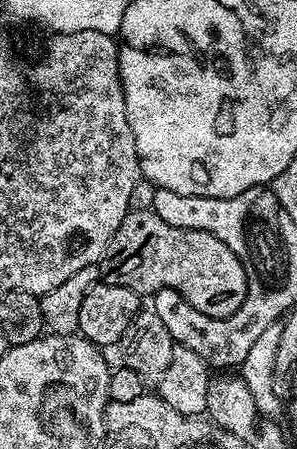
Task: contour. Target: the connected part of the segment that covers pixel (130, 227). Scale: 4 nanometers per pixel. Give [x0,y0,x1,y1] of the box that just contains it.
[100,209,248,319]

